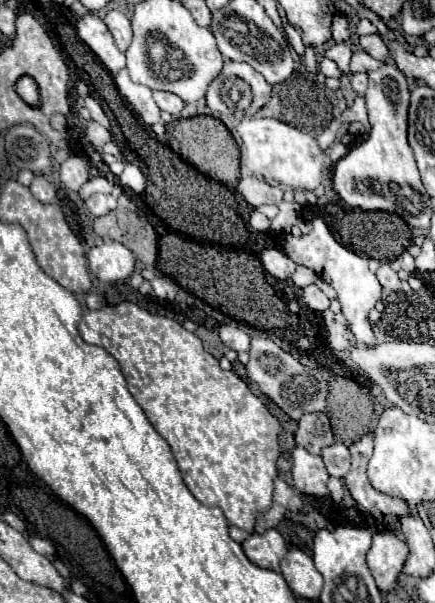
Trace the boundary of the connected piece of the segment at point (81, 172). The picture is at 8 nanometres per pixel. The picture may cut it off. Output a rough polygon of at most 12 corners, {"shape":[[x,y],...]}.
{"shape":[[69,156],[59,178],[69,190],[79,190],[87,178],[87,162]]}

